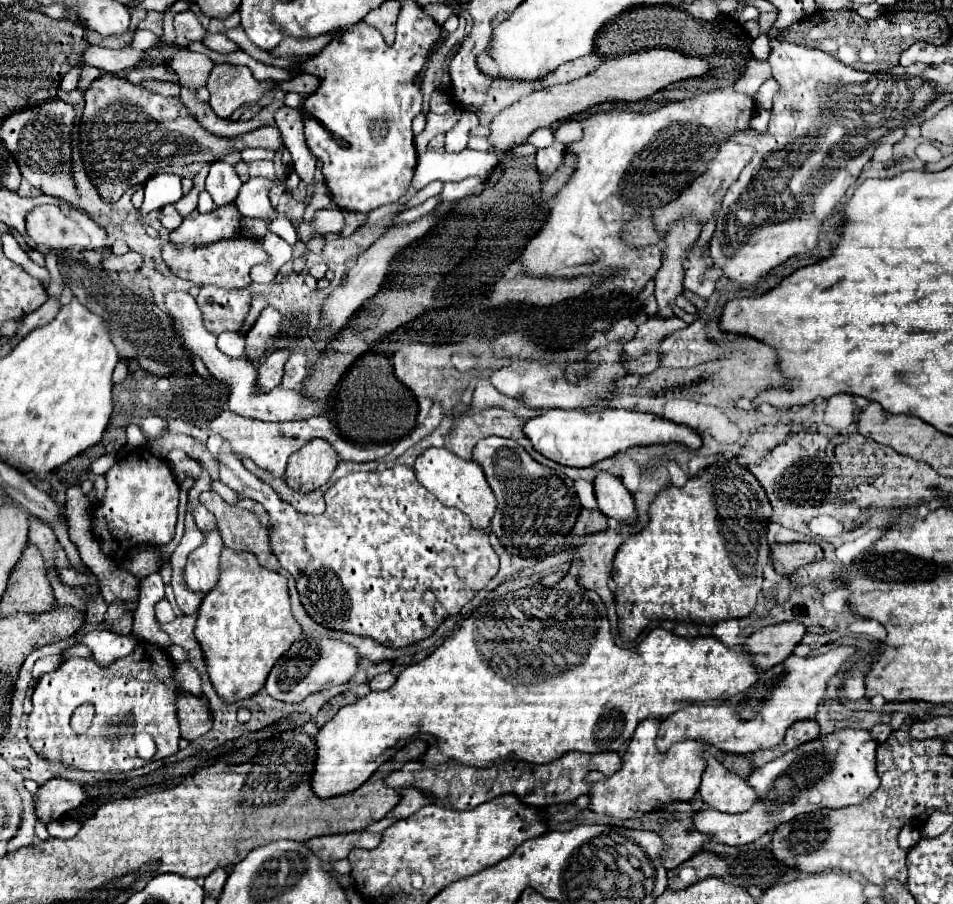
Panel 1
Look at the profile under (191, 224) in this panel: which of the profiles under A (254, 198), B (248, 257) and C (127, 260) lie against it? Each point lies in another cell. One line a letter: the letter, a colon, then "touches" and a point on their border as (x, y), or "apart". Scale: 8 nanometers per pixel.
A: touches (236, 208)
B: touches (204, 245)
C: apart

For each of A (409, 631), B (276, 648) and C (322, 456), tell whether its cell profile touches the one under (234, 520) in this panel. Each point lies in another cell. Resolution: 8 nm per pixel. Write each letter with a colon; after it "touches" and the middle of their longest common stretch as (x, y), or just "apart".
A: touches (269, 540)
B: touches (246, 551)
C: apart

